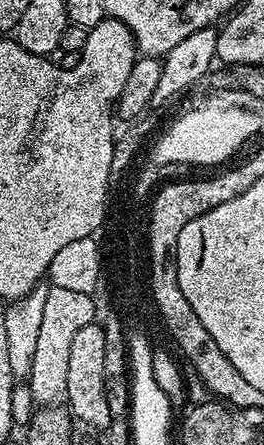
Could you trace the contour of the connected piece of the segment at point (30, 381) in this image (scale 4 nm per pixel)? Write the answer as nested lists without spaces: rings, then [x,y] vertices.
[[[54,285],[48,287],[41,329],[37,346],[35,346],[31,370],[27,377],[27,385],[32,392],[34,403],[41,406],[54,405],[64,399],[72,340],[79,329],[96,321],[94,301],[96,299],[87,293],[70,291],[68,288],[59,288]]]

